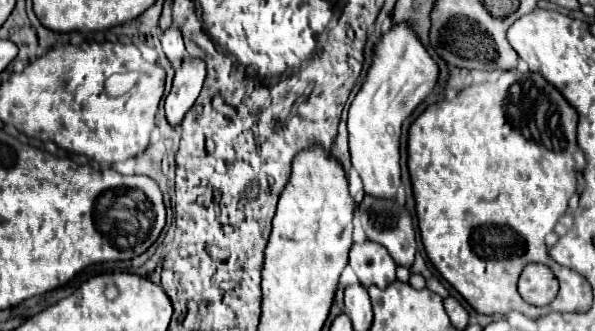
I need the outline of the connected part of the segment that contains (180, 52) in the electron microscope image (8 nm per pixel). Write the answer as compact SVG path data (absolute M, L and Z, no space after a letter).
M171 25L171 27L167 27L167 29L163 31L163 35L161 35L161 45L163 45L165 55L169 57L169 61L171 61L175 67L183 61L183 57L187 57L187 51L185 51L185 45L183 45L183 35L181 35L179 27L175 27L175 25Z

